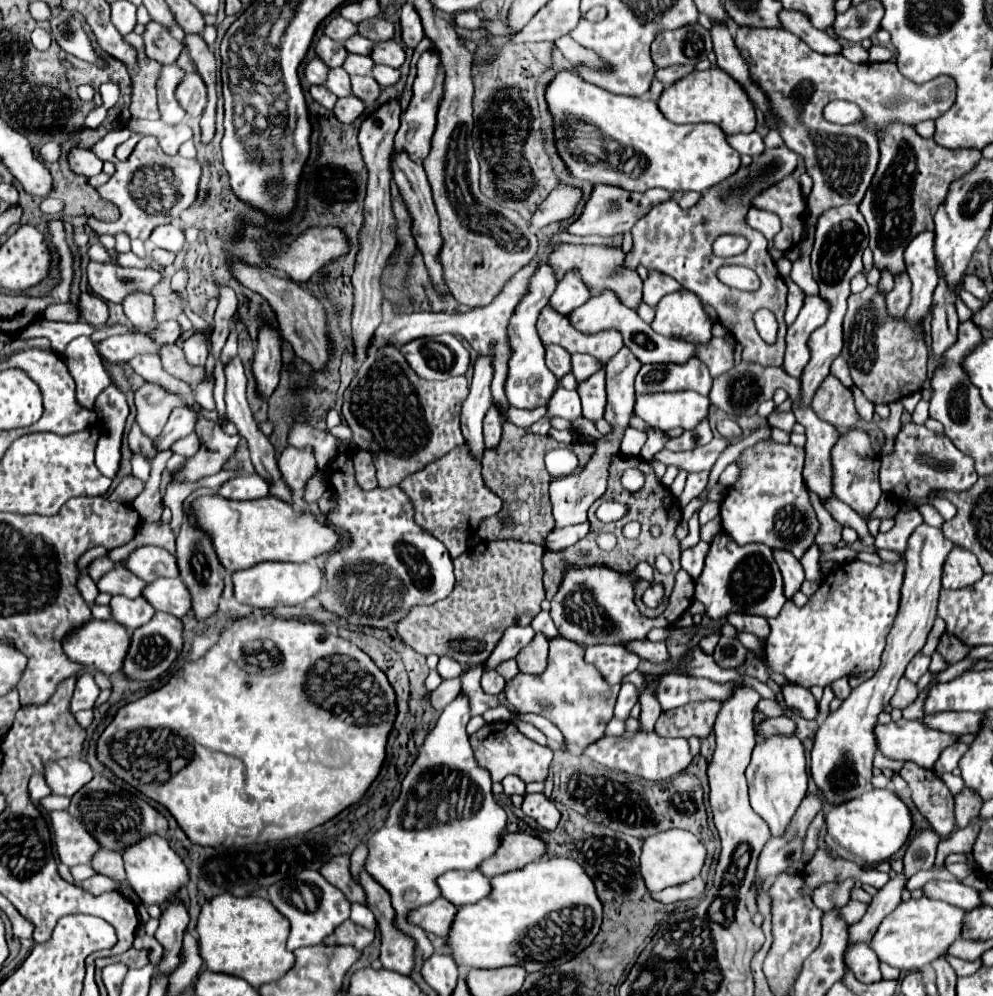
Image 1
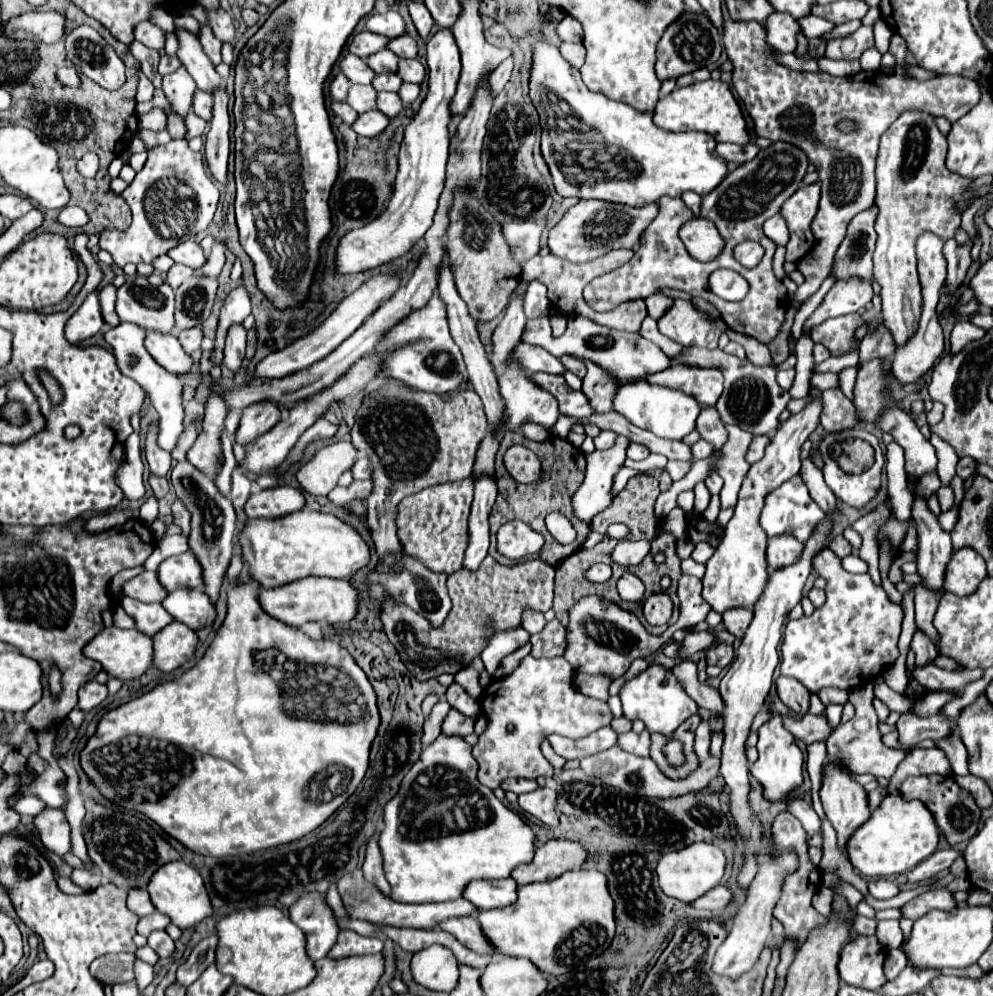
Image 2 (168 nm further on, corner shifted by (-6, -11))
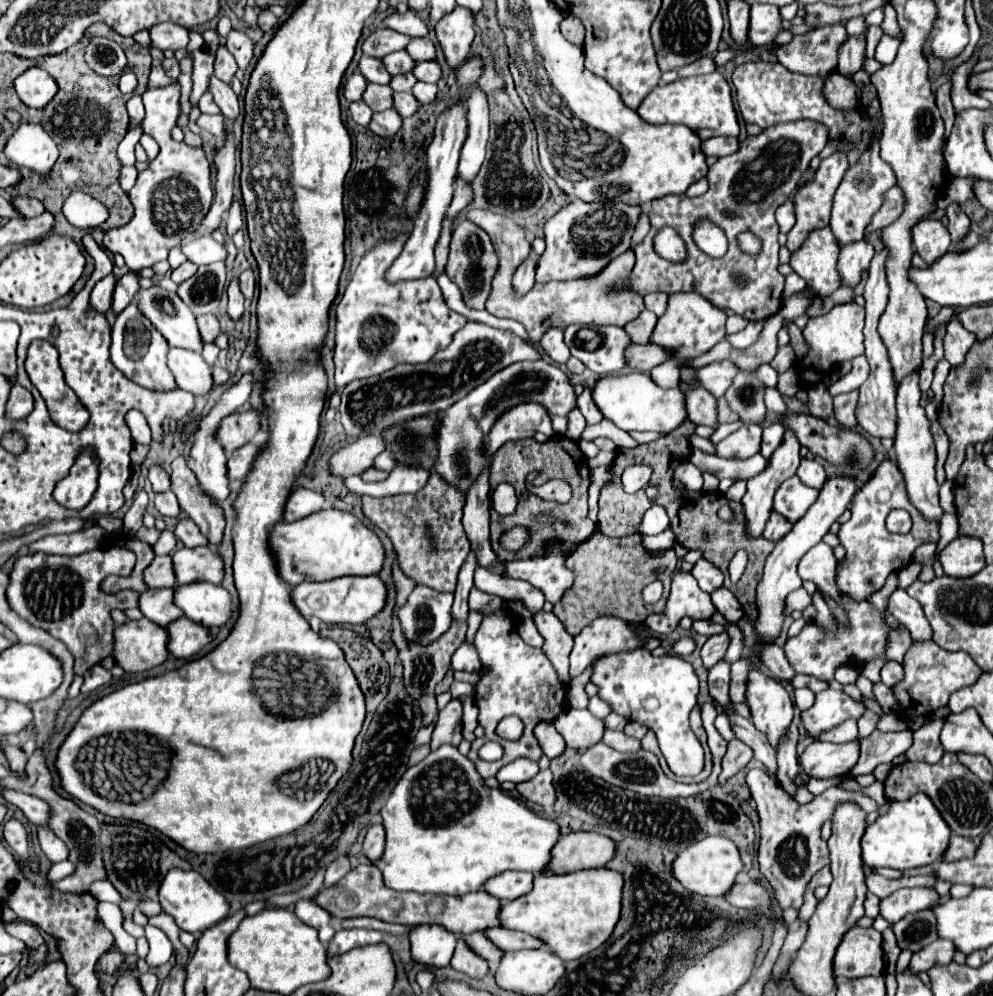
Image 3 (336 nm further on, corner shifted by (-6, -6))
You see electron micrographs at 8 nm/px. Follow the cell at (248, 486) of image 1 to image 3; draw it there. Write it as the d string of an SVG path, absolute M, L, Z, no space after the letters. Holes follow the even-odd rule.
M294 488L290 498L288 498L288 504L286 504L286 510L284 510L284 520L286 522L296 522L296 520L302 520L318 510L324 508L324 496L322 494L316 494L308 488Z

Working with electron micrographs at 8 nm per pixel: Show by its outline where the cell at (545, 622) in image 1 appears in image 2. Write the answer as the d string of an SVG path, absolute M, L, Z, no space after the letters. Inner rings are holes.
M524 611L524 619L522 619L522 623L524 623L524 629L526 629L530 635L534 635L534 633L540 633L540 629L544 629L546 619L544 619L542 613Z

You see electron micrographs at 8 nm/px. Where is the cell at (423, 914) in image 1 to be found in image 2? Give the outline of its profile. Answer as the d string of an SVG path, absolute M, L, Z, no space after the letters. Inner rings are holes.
M452 917L452 919L446 919L438 925L442 931L454 935L462 945L466 945L468 949L476 951L476 953L486 953L486 955L492 955L492 949L488 945L488 941L484 939L482 935L482 929L476 921L476 917Z

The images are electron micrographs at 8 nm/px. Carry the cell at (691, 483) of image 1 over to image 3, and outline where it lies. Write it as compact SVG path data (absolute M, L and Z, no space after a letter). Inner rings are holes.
M692 448L690 454L690 462L696 464L700 470L708 470L714 476L722 478L732 478L732 480L748 480L752 476L758 476L760 472L764 472L764 468L768 466L768 460L760 454L750 456L748 460L728 460L728 458L720 458L720 456L710 456L700 452L698 448Z

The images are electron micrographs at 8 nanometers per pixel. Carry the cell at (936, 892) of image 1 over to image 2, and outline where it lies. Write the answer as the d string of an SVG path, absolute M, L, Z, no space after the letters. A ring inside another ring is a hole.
M946 889L924 891L924 893L920 893L918 897L914 897L910 903L906 903L902 907L902 915L910 917L910 919L918 919L918 917L926 915L932 909L942 909L942 911L956 909L954 895L950 891L946 891Z

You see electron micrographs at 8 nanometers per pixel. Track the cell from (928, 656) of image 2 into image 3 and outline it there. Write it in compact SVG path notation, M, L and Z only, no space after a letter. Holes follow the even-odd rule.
M894 590L888 600L890 614L908 628L914 640L930 640L932 628L916 600L912 600L904 590Z

